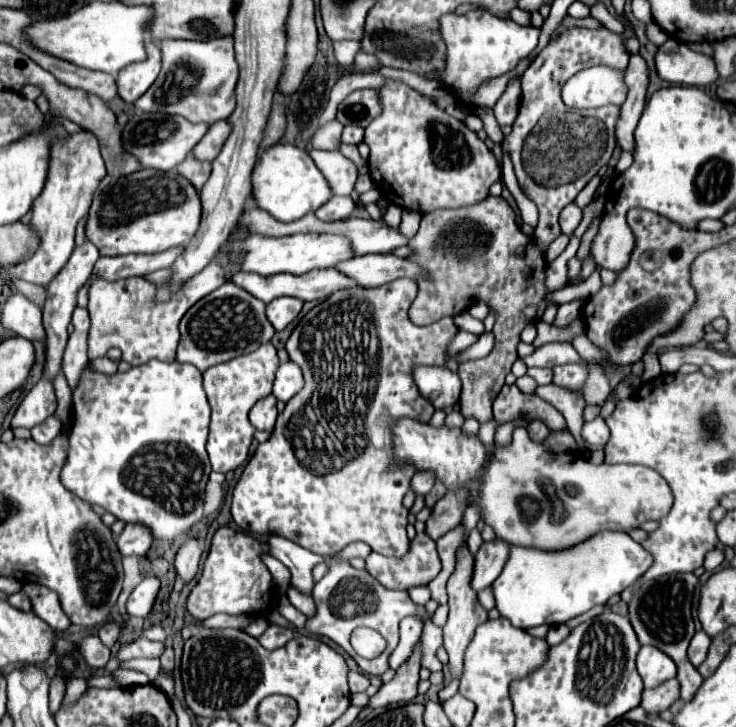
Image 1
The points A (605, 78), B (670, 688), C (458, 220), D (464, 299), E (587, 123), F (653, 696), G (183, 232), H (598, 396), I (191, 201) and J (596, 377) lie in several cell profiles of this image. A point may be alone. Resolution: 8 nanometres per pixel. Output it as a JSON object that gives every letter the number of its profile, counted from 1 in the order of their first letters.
{"A":1,"B":2,"C":3,"D":3,"E":4,"F":2,"G":5,"H":6,"I":5,"J":6}

